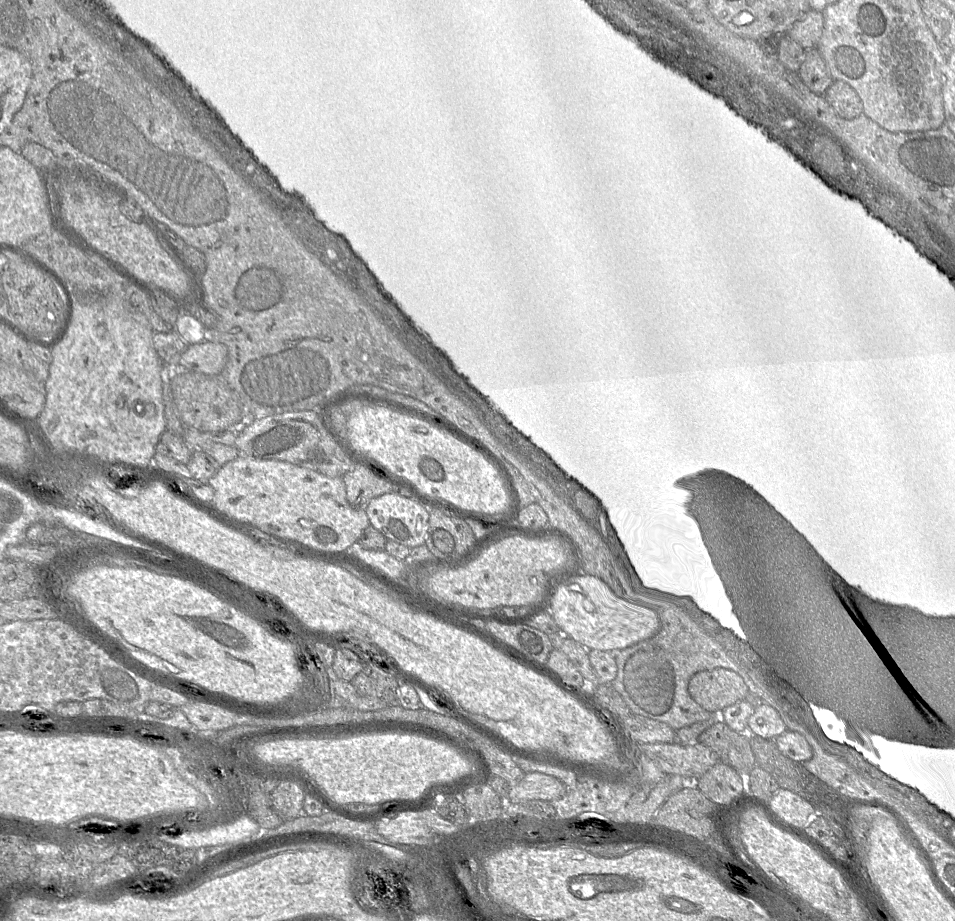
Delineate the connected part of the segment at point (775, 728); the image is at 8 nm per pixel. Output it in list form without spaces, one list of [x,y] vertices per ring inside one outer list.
[[[767,704],[755,705],[748,721],[747,733],[749,735],[775,739],[787,730],[786,724],[776,709]]]

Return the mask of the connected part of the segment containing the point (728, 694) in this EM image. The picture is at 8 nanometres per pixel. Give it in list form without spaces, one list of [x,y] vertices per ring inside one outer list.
[[[718,668],[695,674],[688,683],[688,693],[704,710],[721,714],[724,709],[746,700],[750,691],[738,674]]]

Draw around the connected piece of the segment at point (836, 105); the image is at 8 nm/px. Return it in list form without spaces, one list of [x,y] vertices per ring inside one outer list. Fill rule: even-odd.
[[[834,80],[824,94],[834,110],[845,119],[863,114],[863,103],[856,91],[846,82]]]

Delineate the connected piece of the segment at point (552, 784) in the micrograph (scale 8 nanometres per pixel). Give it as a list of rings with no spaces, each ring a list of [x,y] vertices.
[[[530,772],[510,788],[508,799],[511,802],[552,801],[564,794],[565,786],[559,779],[540,772]]]

